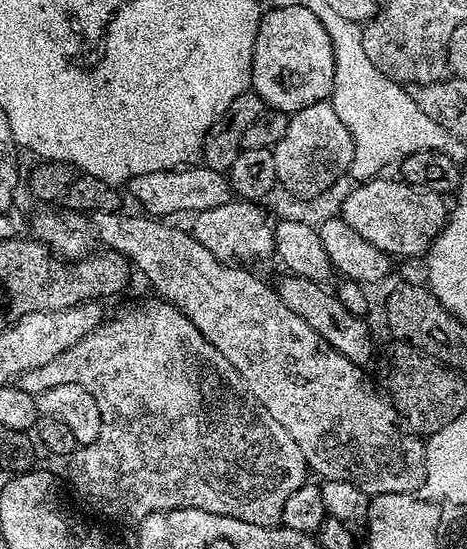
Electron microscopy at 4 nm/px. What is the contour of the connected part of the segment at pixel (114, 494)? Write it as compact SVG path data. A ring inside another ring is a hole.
M164 298L152 299L145 300L142 304L127 309L126 312L119 313L114 320L106 319L93 331L87 333L82 340L75 342L75 346L63 350L59 358L51 358L47 366L39 366L35 370L24 372L19 378L19 387L25 392L34 394L64 384L83 386L83 390L87 390L87 394L91 394L99 406L99 418L101 419L99 438L91 446L78 447L77 451L72 453L67 460L69 480L73 483L74 490L99 515L106 516L109 520L118 520L121 524L130 524L130 526L136 525L143 518L156 512L166 512L176 508L194 508L195 510L207 510L211 514L227 514L227 518L255 522L255 526L280 525L283 506L287 498L291 498L291 494L295 494L299 486L307 483L307 476L305 476L307 465L303 458L303 450L295 446L295 438L291 438L291 434L287 434L287 430L283 430L283 426L279 426L279 422L275 422L271 414L267 414L258 407L244 391L237 392L237 384L239 388L242 383L241 375L234 370L231 362L227 362L227 358L223 358L223 354L219 354L219 350L215 350L215 346L211 346L211 342L207 342L207 338L203 338L200 330L182 314L181 310Z

